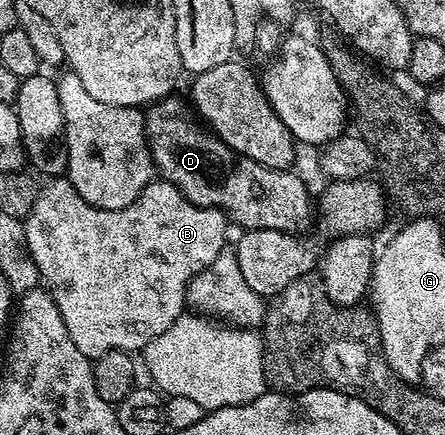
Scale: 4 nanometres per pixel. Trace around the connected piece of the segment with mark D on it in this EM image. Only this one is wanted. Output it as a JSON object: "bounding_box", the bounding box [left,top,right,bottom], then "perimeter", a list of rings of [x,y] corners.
{"bounding_box":[144,98,314,233],"perimeter":[[[176,98],[151,104],[144,117],[152,162],[163,182],[174,184],[194,205],[224,212],[244,231],[274,229],[300,233],[311,219],[313,222],[314,195],[295,175],[295,170],[272,171],[250,157],[238,154],[208,130],[185,100],[184,104]]]}

